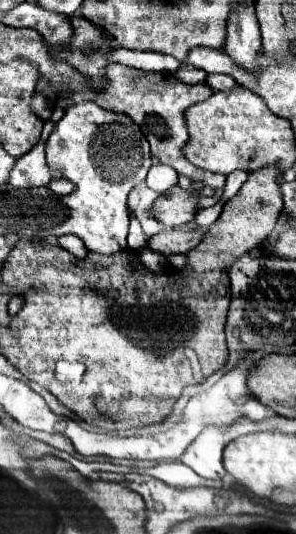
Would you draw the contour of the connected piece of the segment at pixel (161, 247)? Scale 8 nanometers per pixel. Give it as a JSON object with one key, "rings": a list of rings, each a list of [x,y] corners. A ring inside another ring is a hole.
{"rings":[[[172,228],[164,230],[148,240],[148,248],[152,252],[158,252],[162,256],[170,254],[188,254],[192,248],[196,248],[202,240],[202,230],[184,230],[184,228]]]}

